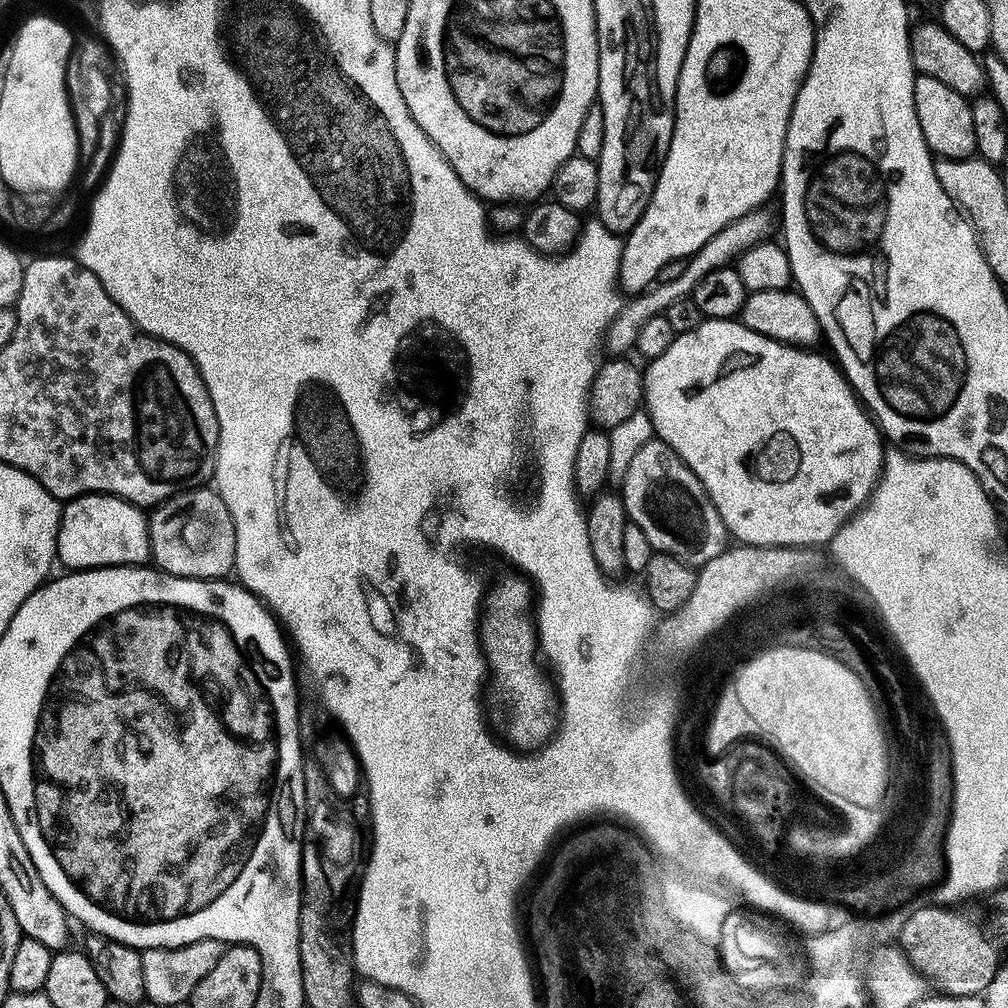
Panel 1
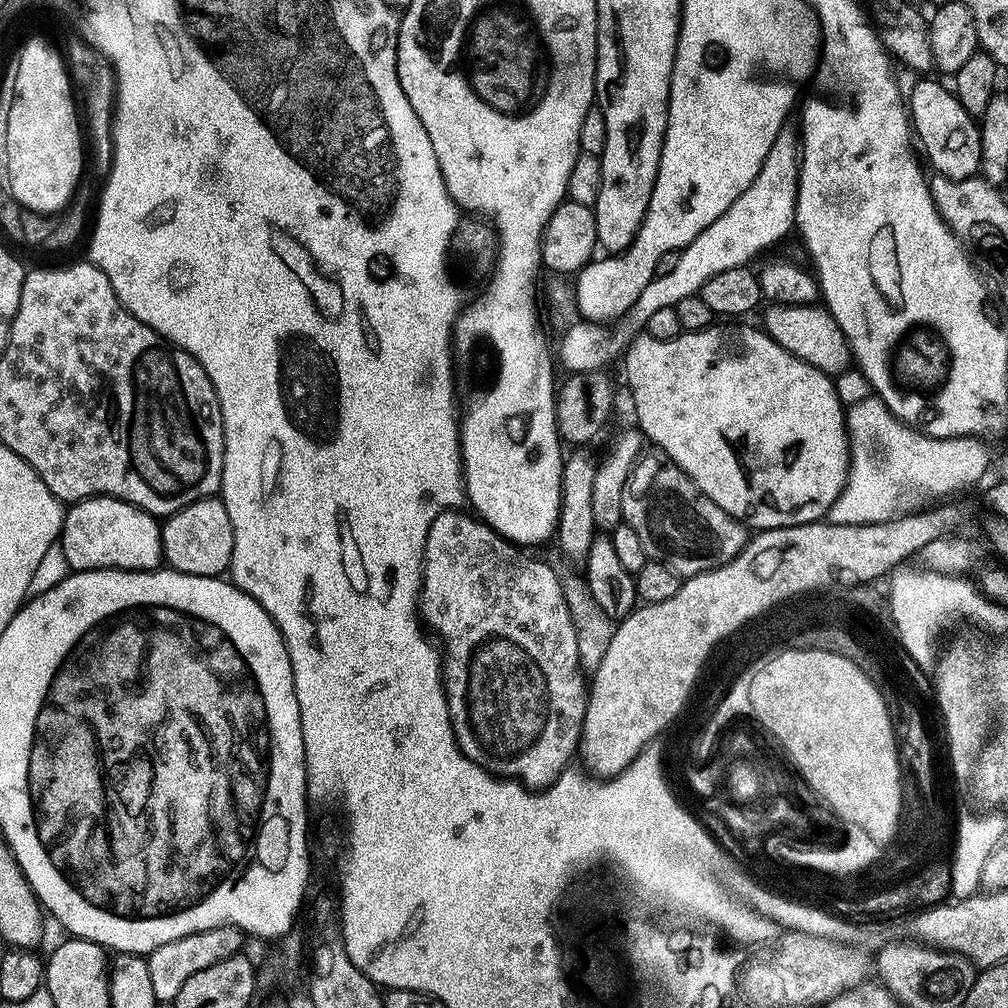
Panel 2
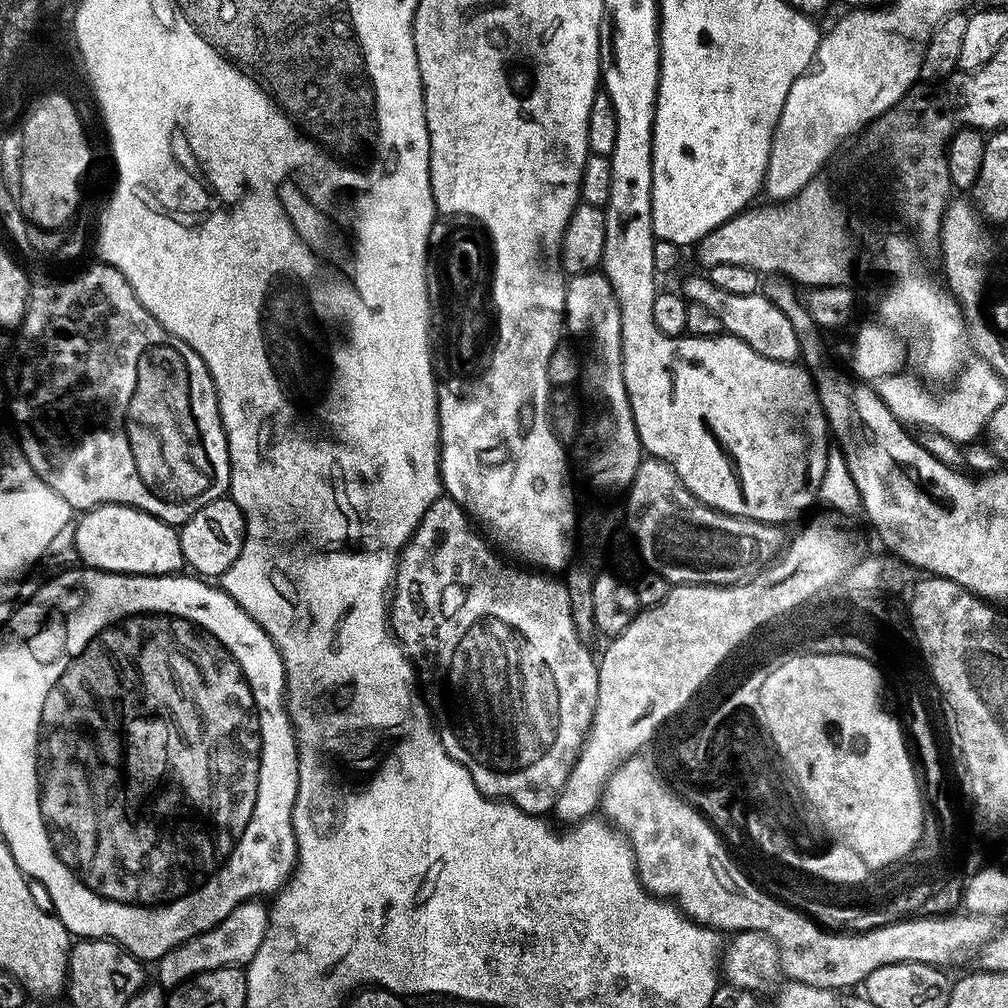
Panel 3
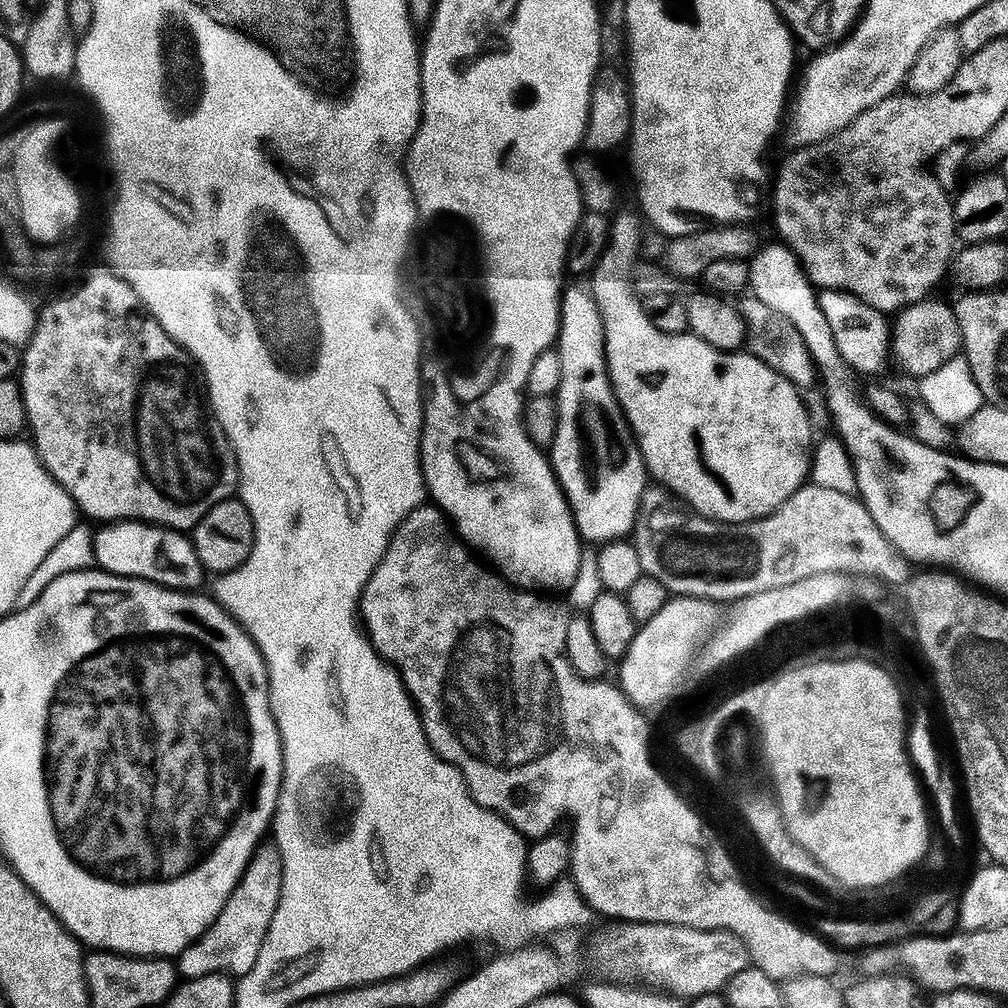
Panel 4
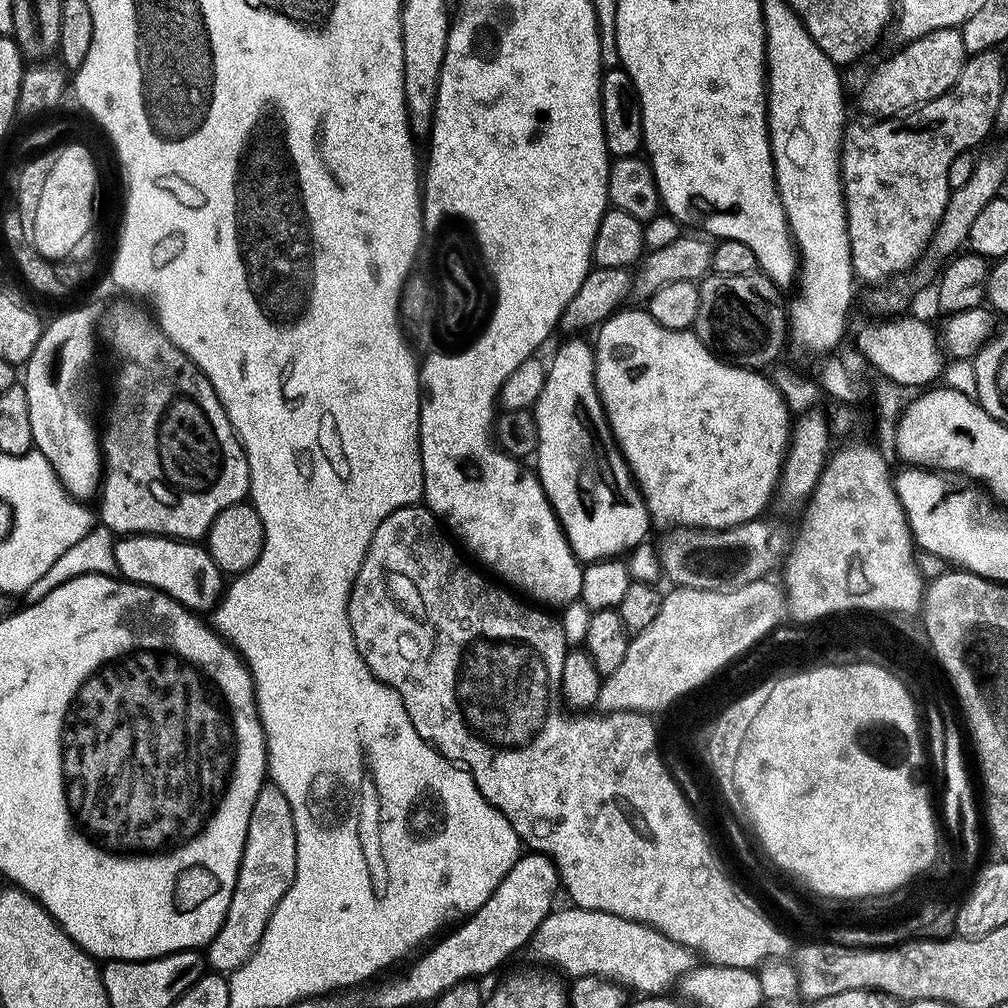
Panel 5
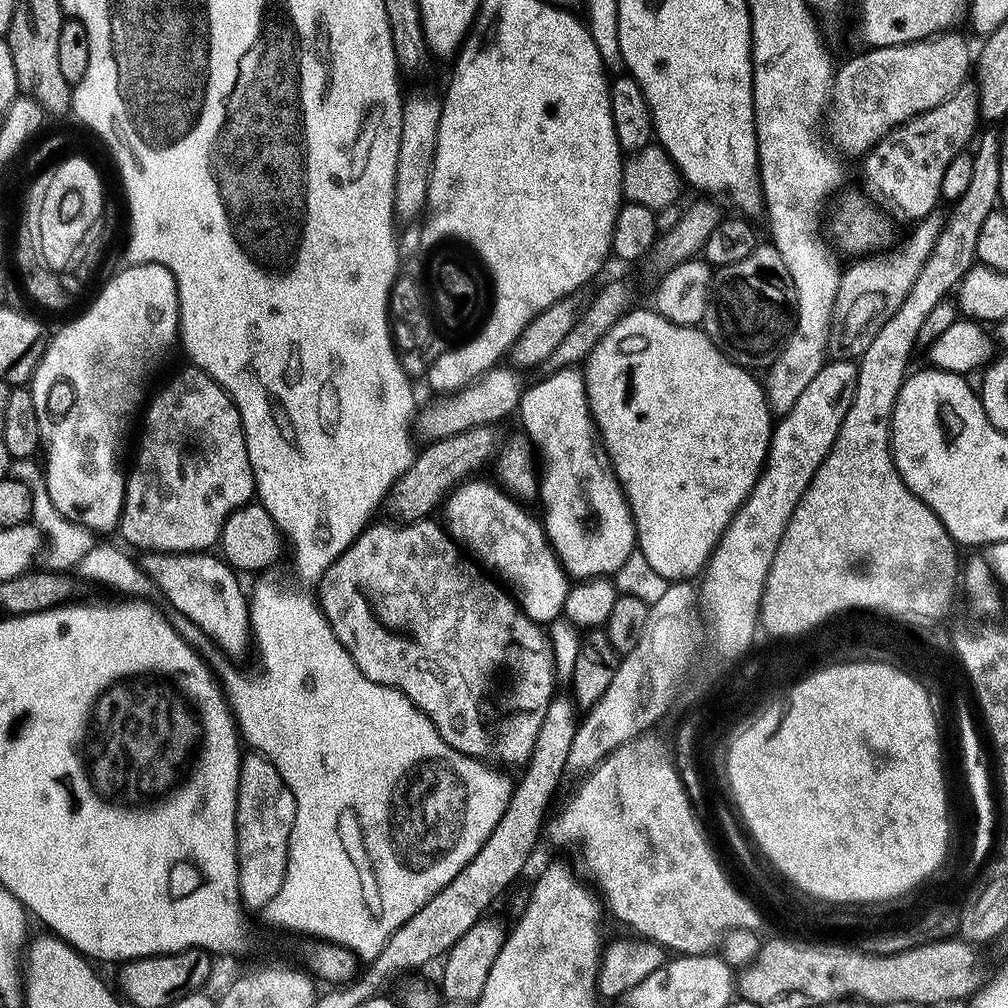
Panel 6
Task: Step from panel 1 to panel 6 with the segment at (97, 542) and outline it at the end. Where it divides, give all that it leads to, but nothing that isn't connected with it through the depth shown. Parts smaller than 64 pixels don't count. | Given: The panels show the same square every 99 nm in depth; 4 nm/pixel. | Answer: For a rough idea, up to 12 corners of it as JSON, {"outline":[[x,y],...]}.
{"outline":[[149,552],[165,601],[228,655],[253,643],[241,577],[219,555]]}

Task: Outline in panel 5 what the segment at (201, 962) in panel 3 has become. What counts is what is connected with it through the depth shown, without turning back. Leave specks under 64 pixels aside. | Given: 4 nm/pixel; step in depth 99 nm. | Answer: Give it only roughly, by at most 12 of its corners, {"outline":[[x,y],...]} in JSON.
{"outline":[[254,798],[234,894],[206,945],[213,973],[254,954],[298,866],[290,806]]}

